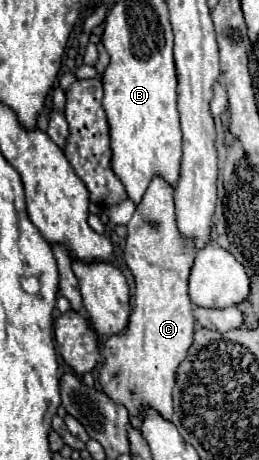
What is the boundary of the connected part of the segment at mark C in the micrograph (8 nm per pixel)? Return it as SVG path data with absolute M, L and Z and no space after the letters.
M156 177L142 199L142 203L136 207L134 217L130 219L128 227L128 239L124 249L126 265L130 267L134 281L136 281L136 295L134 295L134 309L130 313L130 323L126 327L124 335L114 335L104 341L102 347L102 363L100 363L100 387L102 391L112 397L118 405L124 405L130 415L130 425L140 431L140 409L156 409L166 421L172 421L172 389L176 381L176 369L180 361L184 361L192 337L194 337L194 323L192 317L192 301L188 297L188 277L192 269L192 261L196 257L196 251L192 245L186 245L180 239L180 233L176 229L176 217L174 217L174 193L168 187L168 183L160 177Z

